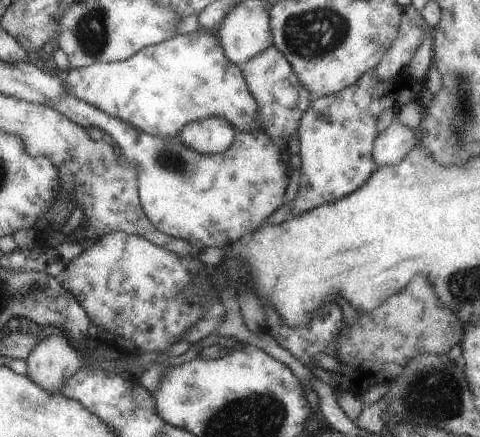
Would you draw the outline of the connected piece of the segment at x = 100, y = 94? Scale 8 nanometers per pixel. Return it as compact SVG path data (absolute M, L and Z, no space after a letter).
M213 31L174 34L119 62L71 68L62 81L66 83L66 94L151 136L176 137L186 124L210 116L224 118L236 131L262 131L259 109L245 82L242 66L226 59Z

